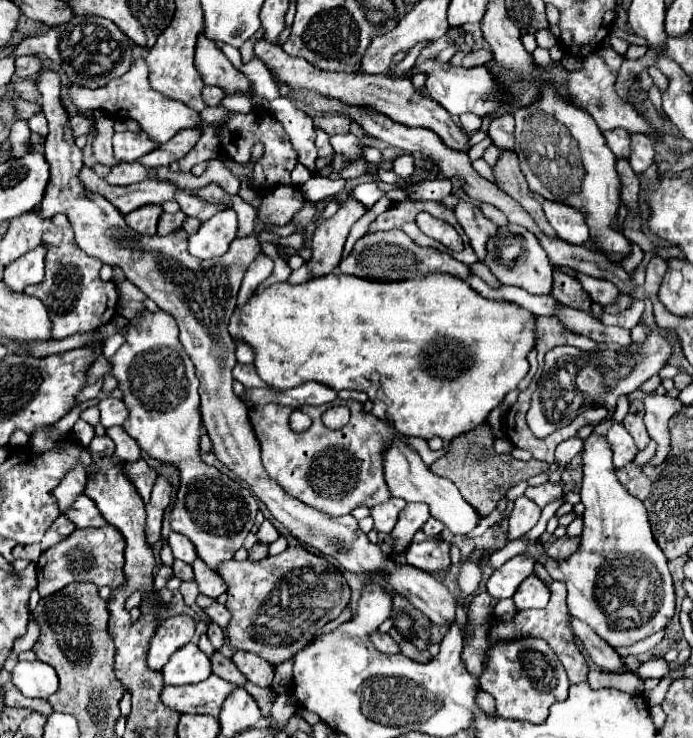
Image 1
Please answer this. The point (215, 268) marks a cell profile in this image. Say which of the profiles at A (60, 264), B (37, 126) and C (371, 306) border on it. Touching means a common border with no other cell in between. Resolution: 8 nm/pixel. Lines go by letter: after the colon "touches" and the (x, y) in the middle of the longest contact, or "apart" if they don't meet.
A: touches (81, 248)
B: touches (47, 125)
C: touches (228, 323)

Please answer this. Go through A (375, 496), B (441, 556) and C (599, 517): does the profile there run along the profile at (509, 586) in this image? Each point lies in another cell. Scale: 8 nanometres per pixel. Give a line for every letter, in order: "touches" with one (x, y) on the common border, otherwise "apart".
A: apart
B: apart
C: touches (531, 556)

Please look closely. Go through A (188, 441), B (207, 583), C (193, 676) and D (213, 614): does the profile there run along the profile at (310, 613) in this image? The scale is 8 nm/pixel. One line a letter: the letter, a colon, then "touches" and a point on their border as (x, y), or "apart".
A: touches (222, 561)
B: touches (221, 579)
C: apart
D: touches (230, 615)

